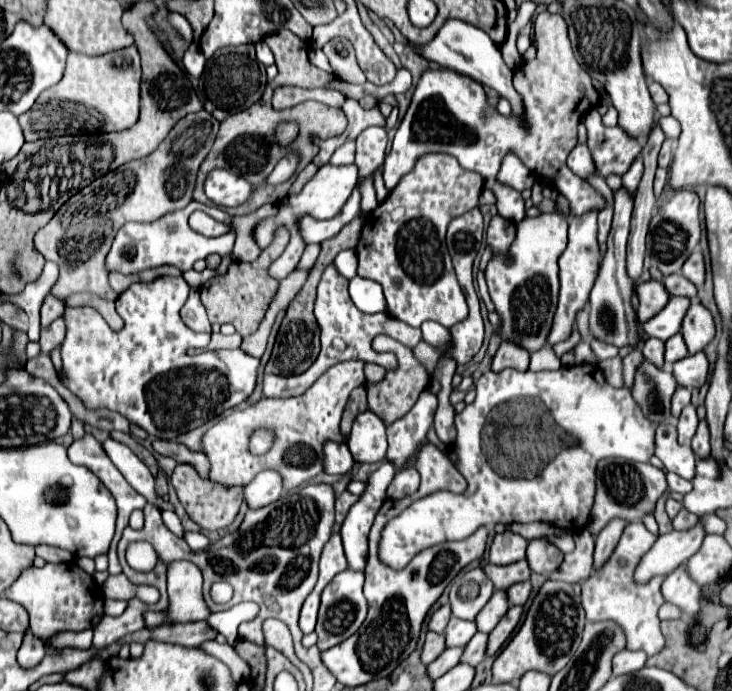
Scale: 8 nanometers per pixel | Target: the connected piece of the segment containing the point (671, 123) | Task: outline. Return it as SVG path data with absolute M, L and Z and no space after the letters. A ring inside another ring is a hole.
M662 117L662 119L660 119L660 125L662 125L662 131L664 131L664 135L666 135L668 139L678 141L680 125L678 125L678 121L676 121L674 117Z

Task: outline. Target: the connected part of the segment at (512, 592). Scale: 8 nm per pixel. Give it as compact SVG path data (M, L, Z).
M524 581L524 583L516 583L508 589L508 601L512 605L524 605L528 601L532 593L532 583L530 581Z

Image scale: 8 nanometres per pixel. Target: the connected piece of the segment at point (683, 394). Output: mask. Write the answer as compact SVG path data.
M678 385L674 391L674 397L672 397L672 417L678 419L686 405L690 405L690 389Z

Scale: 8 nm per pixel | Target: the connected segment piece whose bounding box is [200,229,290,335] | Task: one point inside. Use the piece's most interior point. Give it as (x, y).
(240, 296)

